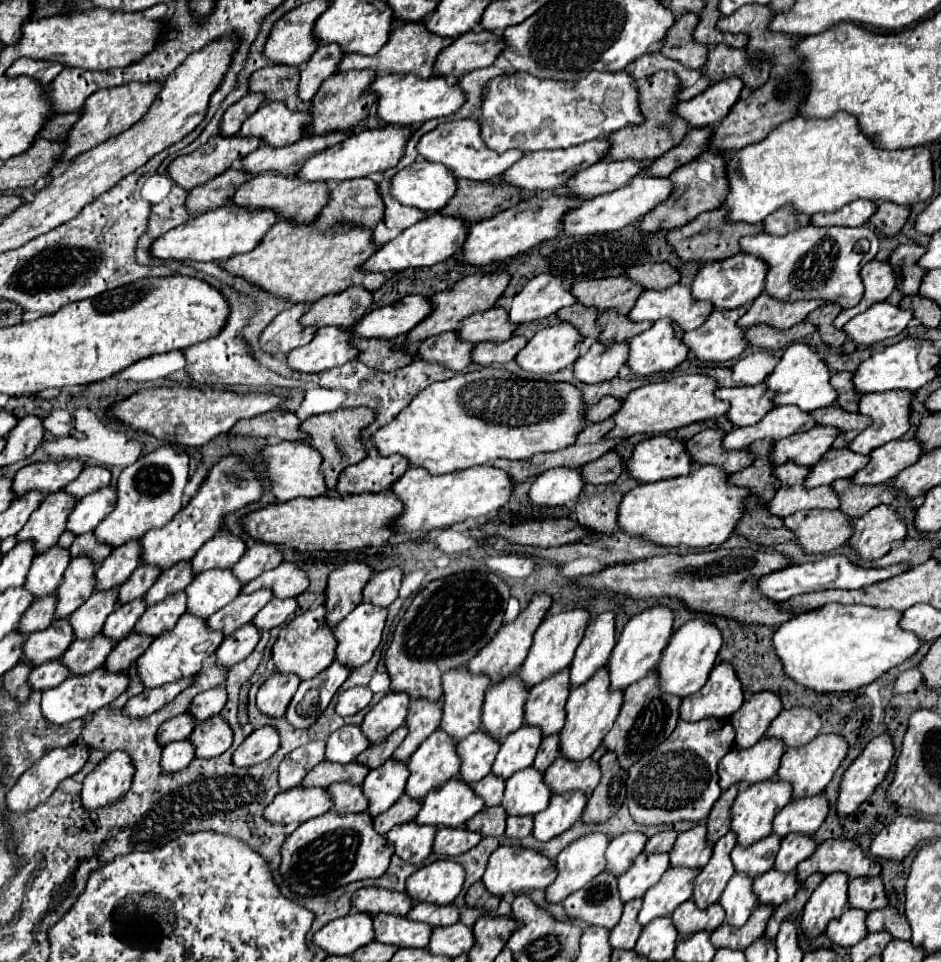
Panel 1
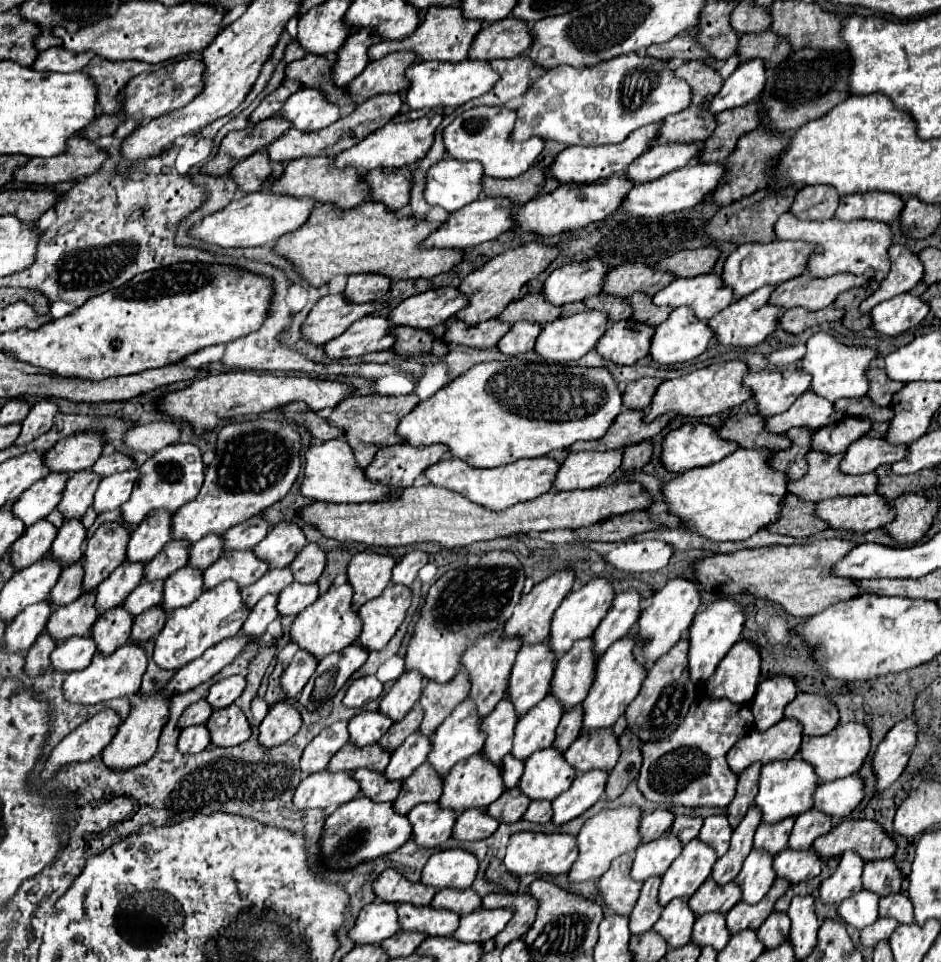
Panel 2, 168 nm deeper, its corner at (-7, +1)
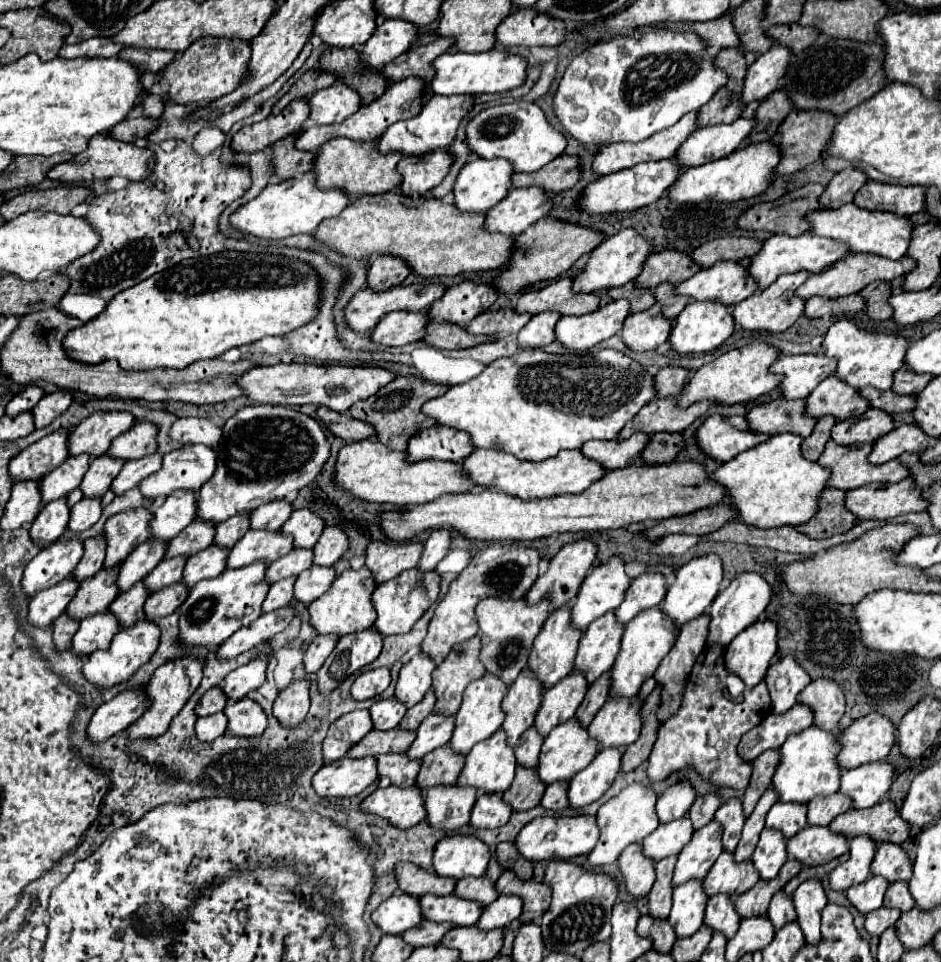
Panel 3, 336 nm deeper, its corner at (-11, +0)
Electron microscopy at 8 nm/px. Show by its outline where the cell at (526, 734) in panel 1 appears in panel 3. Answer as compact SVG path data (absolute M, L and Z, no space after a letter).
M572 670L566 678L548 688L534 722L534 726L538 726L538 732L546 736L554 726L558 726L558 722L570 720L582 704L586 690L588 680L580 670Z

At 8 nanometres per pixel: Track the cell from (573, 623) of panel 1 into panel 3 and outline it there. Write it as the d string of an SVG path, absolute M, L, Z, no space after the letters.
M612 556L608 562L594 566L584 578L580 592L572 606L572 620L578 630L586 630L586 626L606 614L608 610L616 610L630 586L630 578L624 572L622 556Z

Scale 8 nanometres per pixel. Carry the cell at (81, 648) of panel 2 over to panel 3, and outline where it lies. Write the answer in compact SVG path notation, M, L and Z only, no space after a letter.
M110 610L86 616L72 638L72 650L82 656L92 654L94 650L104 650L118 632L118 618Z

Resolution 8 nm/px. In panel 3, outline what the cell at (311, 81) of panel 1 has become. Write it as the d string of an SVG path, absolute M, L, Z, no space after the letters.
M386 18L376 32L370 36L370 40L362 48L362 62L366 66L386 66L418 40L420 32L418 26L404 22L404 20L394 20Z

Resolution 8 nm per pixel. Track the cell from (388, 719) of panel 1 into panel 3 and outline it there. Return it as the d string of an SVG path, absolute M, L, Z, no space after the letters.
M418 652L416 656L412 656L410 662L406 662L402 666L400 678L396 684L396 696L402 702L406 702L408 708L418 704L424 698L424 694L428 692L428 688L432 686L434 668L436 668L434 660L424 652Z

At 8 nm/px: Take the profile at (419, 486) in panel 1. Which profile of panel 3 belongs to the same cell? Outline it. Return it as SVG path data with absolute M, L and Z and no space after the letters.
M474 450L464 460L464 470L484 488L496 488L498 492L518 496L522 500L532 498L550 498L558 494L574 494L586 490L592 482L600 480L608 470L598 464L596 460L584 456L580 450L566 450L558 454L558 458L548 458L546 462L530 462L520 460L514 454L502 452L502 450Z

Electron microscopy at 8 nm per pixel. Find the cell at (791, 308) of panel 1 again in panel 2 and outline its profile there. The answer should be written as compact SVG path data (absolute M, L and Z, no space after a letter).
M840 273L834 277L826 279L812 279L806 275L798 275L794 279L788 279L786 283L780 283L774 293L770 295L770 305L776 305L784 311L802 307L806 311L820 311L846 289L852 287L862 287L870 279L870 273L864 275L850 275L850 273Z

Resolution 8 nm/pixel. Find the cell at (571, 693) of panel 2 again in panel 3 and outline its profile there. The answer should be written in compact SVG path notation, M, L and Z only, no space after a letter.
M614 612L604 614L602 618L590 622L588 630L580 640L574 668L586 674L586 680L592 684L598 676L610 670L614 658L618 656L622 642L624 626L616 620Z

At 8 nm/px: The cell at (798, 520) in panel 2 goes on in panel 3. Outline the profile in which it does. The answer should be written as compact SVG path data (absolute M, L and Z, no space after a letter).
M826 488L822 492L818 514L810 522L796 526L798 532L808 534L810 538L830 538L834 534L842 534L854 528L858 524L858 518L850 514L850 510L844 504L844 498L846 498L844 490Z

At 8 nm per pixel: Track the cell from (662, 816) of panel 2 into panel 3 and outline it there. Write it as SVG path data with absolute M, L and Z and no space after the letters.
M680 780L672 784L666 792L658 796L656 814L660 822L670 822L674 818L682 818L684 814L688 814L694 798L696 798L696 790L688 780Z

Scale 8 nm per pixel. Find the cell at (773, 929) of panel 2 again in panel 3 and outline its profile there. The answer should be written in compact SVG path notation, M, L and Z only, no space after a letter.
M778 890L770 902L770 908L768 908L768 916L774 924L774 928L778 930L780 926L784 926L786 922L792 922L796 920L796 910L794 910L794 902L792 898L784 892L784 890Z

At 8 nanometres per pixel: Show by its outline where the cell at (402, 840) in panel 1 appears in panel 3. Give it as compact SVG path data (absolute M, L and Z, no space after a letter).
M432 786L426 790L428 822L436 828L456 832L470 822L470 812L476 802L478 790L474 786Z

